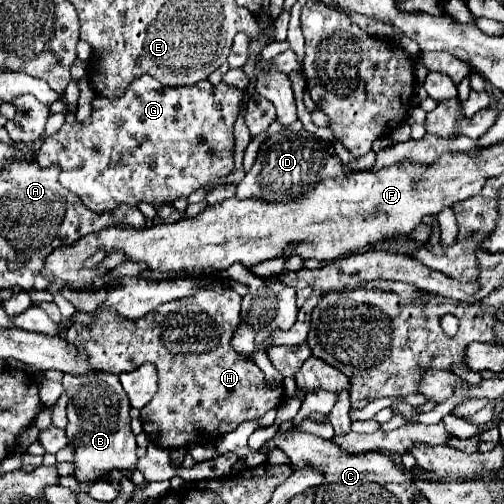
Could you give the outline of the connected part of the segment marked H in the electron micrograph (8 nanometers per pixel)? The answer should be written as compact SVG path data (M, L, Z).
M201 291L193 297L169 301L161 305L157 311L135 319L125 321L121 315L113 311L113 307L105 307L101 313L95 315L95 321L89 325L71 325L65 331L67 343L83 349L89 353L89 363L101 371L109 373L123 373L129 367L139 367L143 363L153 363L159 373L159 389L155 397L141 409L141 423L143 431L147 433L149 441L163 449L179 449L179 447L193 447L193 445L215 445L221 435L227 435L237 429L237 425L245 421L255 421L263 417L269 409L279 407L283 403L283 385L267 385L265 373L249 359L241 359L237 351L233 351L231 339L241 323L241 297L231 291Z

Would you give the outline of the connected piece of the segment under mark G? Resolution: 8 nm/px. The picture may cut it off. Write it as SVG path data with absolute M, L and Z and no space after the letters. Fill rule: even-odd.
M141 75L127 87L121 99L109 101L95 97L91 105L91 121L75 121L73 125L65 123L57 135L45 139L35 163L39 167L59 163L59 183L79 195L91 211L103 213L115 211L119 205L137 207L139 203L149 203L153 207L169 205L179 195L187 197L199 187L211 187L213 181L223 179L233 171L233 123L239 115L241 95L243 91L235 87L225 87L225 83L215 87L207 79L189 87L165 87L151 75Z

